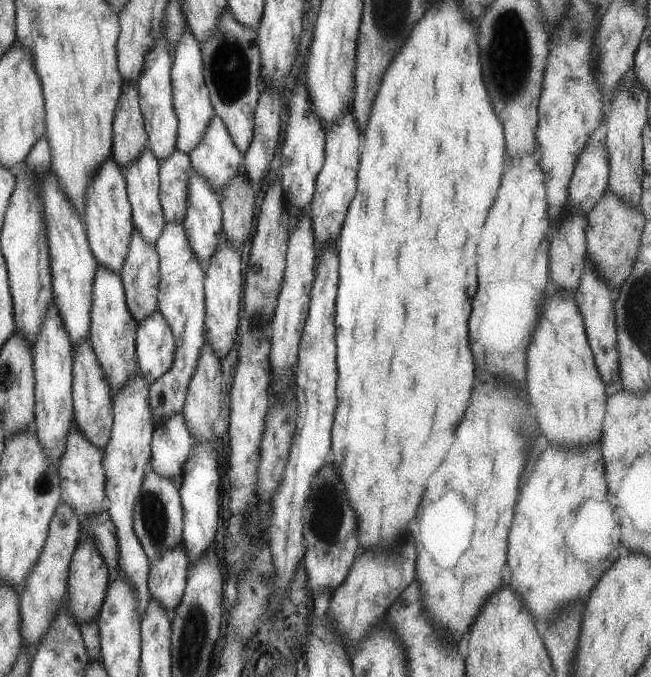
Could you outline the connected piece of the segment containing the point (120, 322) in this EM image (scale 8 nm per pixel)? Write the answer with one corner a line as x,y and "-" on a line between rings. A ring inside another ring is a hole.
100,264
97,266
92,285
89,339
92,342
94,354
100,362
100,368
104,370
104,376
108,378
108,384
112,386
112,398
114,398
114,394
120,392
120,388
124,388
124,384
128,384
128,380
132,380
132,376
136,376
140,370
137,367
135,354
135,338
139,322
134,320
134,316
128,310
121,274
102,268

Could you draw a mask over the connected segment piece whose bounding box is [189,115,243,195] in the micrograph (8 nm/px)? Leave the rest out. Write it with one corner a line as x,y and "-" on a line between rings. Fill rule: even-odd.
218,115
212,117
200,144
189,157
192,168
204,176
219,195
243,166
243,153
236,148
232,135

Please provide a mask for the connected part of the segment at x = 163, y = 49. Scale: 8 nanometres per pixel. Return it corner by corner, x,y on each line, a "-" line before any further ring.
164,31
156,38
154,48
148,50
144,56
144,70
138,76
138,92
140,108
145,120
145,129
148,134
148,145
158,162
164,162
176,150
178,119
174,108
174,92
172,92
171,66
173,53

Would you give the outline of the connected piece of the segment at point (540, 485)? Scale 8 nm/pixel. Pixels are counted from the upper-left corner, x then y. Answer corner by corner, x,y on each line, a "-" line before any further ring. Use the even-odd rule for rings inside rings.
548,444
518,494
514,522
508,536
508,564
512,572
506,574
507,583
526,600
526,606
532,610
541,631
546,628
542,622
546,622
548,616
554,616
554,612
558,614
562,604
586,600
604,574
604,570
582,570
586,566
576,558
572,560
574,554
568,552
566,540
566,530
576,518
578,508
588,500
606,500
608,487
604,462
598,450
598,445
568,450

